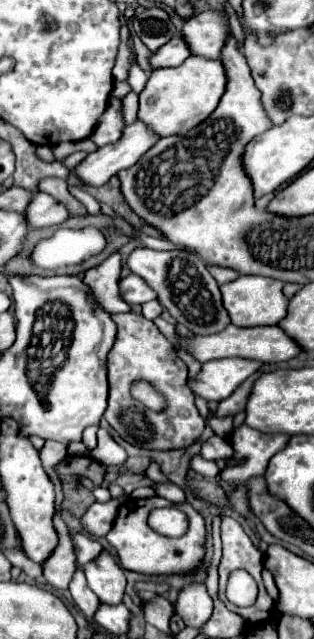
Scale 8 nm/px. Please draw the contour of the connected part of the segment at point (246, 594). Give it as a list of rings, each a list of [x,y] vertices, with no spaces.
[[[234,570],[226,584],[228,602],[232,602],[236,606],[250,606],[250,604],[254,604],[254,596],[256,596],[254,578],[244,570]]]

